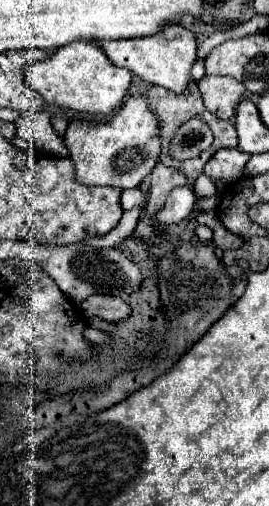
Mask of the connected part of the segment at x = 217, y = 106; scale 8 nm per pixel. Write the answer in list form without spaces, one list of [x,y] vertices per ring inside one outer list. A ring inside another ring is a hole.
[[[203,76],[199,82],[199,90],[205,100],[205,108],[221,120],[231,120],[235,116],[235,108],[241,102],[245,88],[231,76]]]

